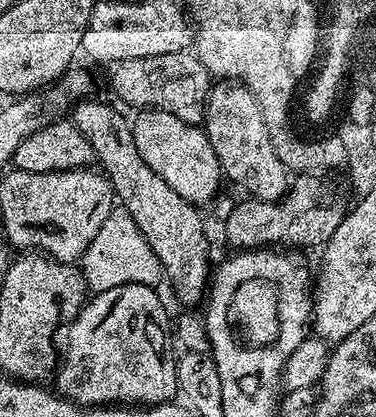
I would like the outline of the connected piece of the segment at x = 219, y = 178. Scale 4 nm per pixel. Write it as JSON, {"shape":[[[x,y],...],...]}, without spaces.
{"shape":[[[155,108],[139,111],[135,116],[138,117],[133,117],[132,127],[140,158],[144,158],[144,162],[148,162],[148,166],[152,166],[152,170],[156,170],[156,174],[160,174],[160,178],[164,178],[164,182],[168,182],[168,186],[172,186],[172,190],[176,190],[176,194],[189,204],[203,206],[210,199],[213,201],[219,195],[218,187],[224,184],[224,177],[205,127],[180,122],[176,114]]]}

